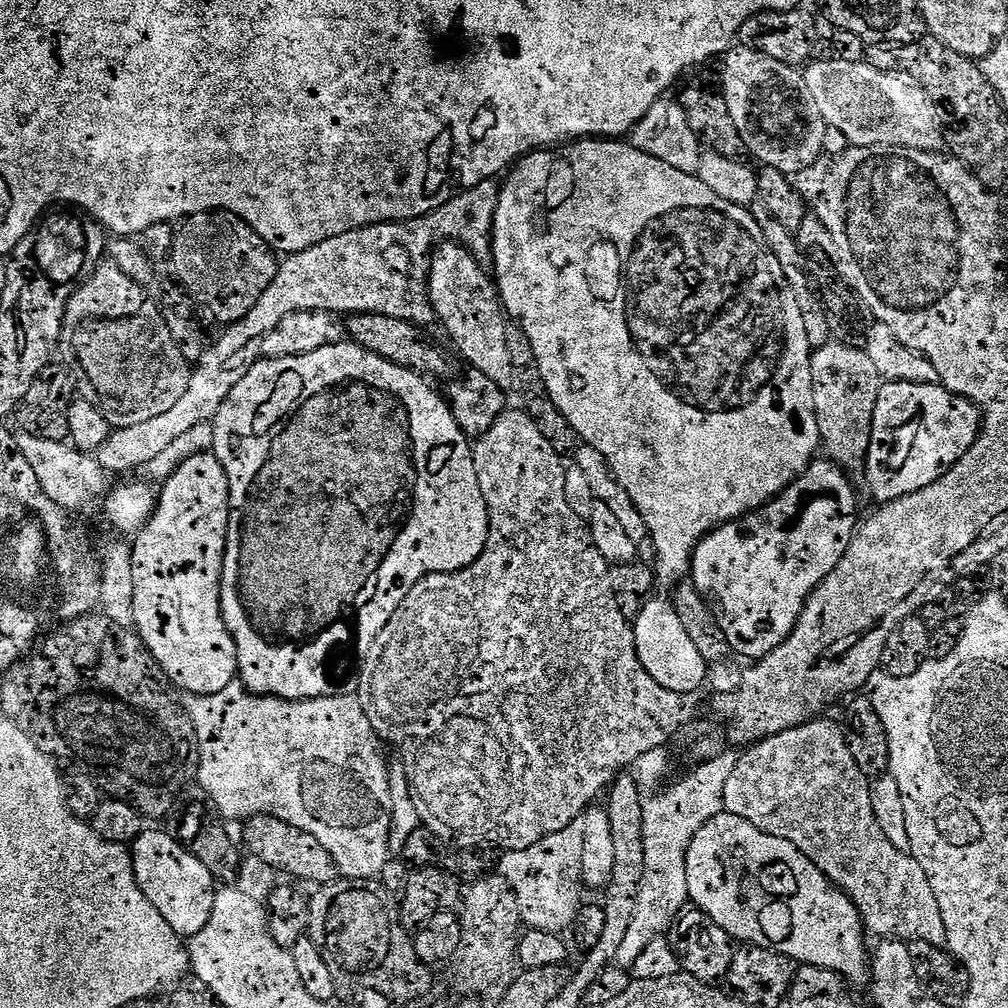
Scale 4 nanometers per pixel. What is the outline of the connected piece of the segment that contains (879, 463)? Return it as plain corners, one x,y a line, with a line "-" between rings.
898,380
881,387
875,404
871,444
864,463
868,488
878,504
896,500
900,496
914,494
942,478
968,453
980,434
982,412
964,396
954,394
939,382
915,384

